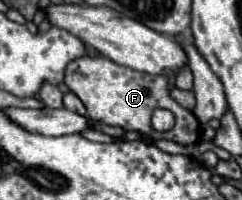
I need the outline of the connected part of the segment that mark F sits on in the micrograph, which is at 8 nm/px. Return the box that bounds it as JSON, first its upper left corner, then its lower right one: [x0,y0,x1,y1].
[64,56,200,144]

